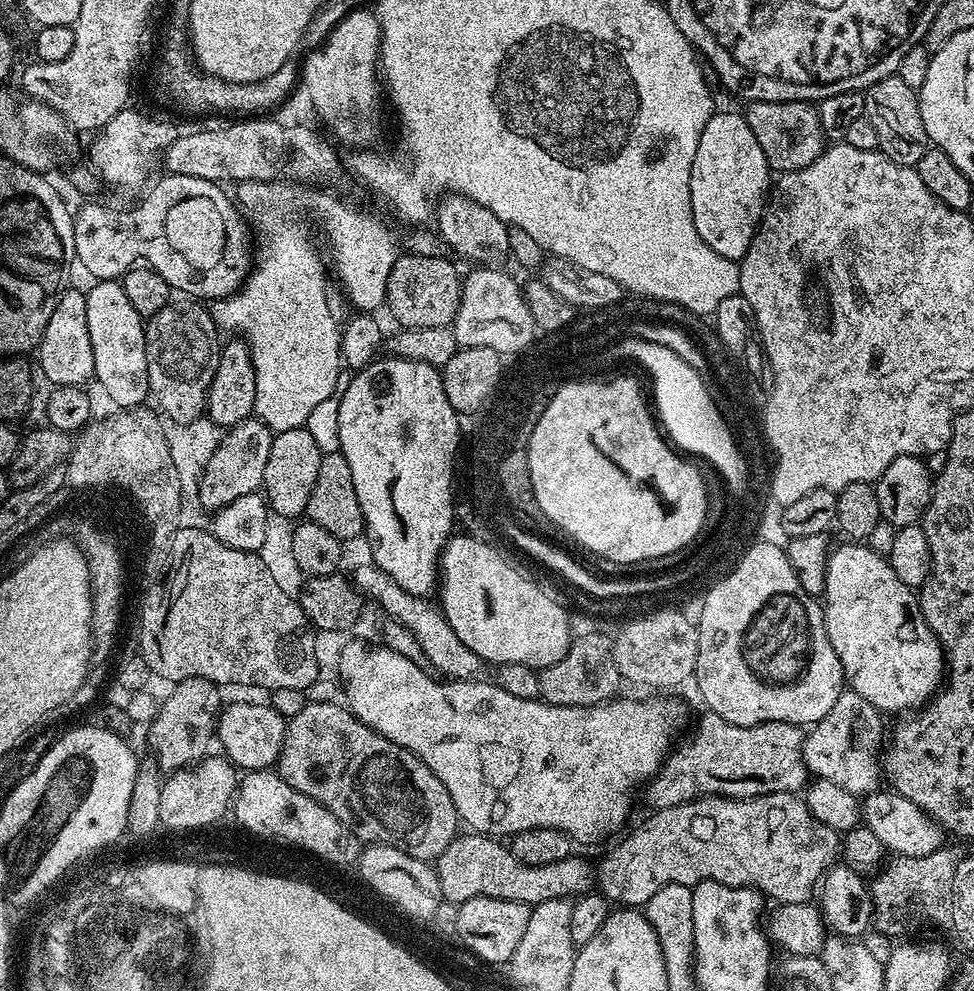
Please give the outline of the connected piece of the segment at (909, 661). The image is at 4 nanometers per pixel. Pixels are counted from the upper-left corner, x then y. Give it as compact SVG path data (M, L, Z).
M860 542L833 547L828 553L822 607L830 646L838 654L851 691L862 694L884 714L919 710L936 695L946 676L944 649L922 614L917 593L899 580L885 557Z

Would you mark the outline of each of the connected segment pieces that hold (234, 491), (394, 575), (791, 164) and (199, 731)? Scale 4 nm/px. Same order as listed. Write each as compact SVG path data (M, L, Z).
M255 418L243 420L235 424L221 435L217 448L210 460L206 462L204 472L200 476L195 499L207 510L215 510L228 506L238 498L246 498L246 494L260 492L266 472L266 458L270 456L273 432Z
M398 356L388 360L373 359L359 369L339 393L338 438L341 454L350 462L354 474L354 494L362 506L364 532L372 547L371 563L376 564L410 594L428 598L438 588L438 561L453 535L457 519L453 508L453 490L448 487L448 459L452 444L462 436L454 407L446 398L444 378L440 368L424 362L403 360Z
M753 100L745 108L748 109L743 109L744 121L750 126L750 130L754 130L754 138L758 138L758 146L762 146L762 154L766 154L766 162L773 173L797 172L810 166L810 162L814 162L824 153L826 137L815 103L806 100L794 102Z
M186 678L171 685L172 693L158 704L156 717L147 725L147 750L165 773L171 774L177 768L186 768L209 755L211 744L214 744L215 717L221 707L221 689L213 680L206 678Z

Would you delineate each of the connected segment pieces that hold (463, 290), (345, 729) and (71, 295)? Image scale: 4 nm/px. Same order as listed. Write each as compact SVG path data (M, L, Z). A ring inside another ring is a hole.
M476 266L469 276L463 277L460 285L460 305L450 325L452 334L460 348L486 346L501 354L519 354L524 351L537 335L538 329L534 318L530 318L528 301L524 299L521 285L512 284L504 292L504 300L496 300L492 288L484 288L484 280L496 280L500 272L496 266Z
M308 702L298 714L287 717L278 771L294 790L326 806L365 845L389 844L410 858L434 862L458 835L456 807L446 786L416 755L363 724L343 703Z
M76 288L70 289L69 292L63 292L64 291L61 291L59 295L55 297L54 303L52 305L52 312L50 315L48 315L48 321L44 327L44 332L40 336L40 343L38 345L38 353L40 352L40 368L38 364L38 372L39 375L41 372L41 374L49 380L47 383L52 386L58 384L61 384L62 386L84 386L87 385L87 380L91 381L96 375L96 371L94 370L94 352L90 346L90 330L86 326L86 295L83 291L79 292L79 290Z

